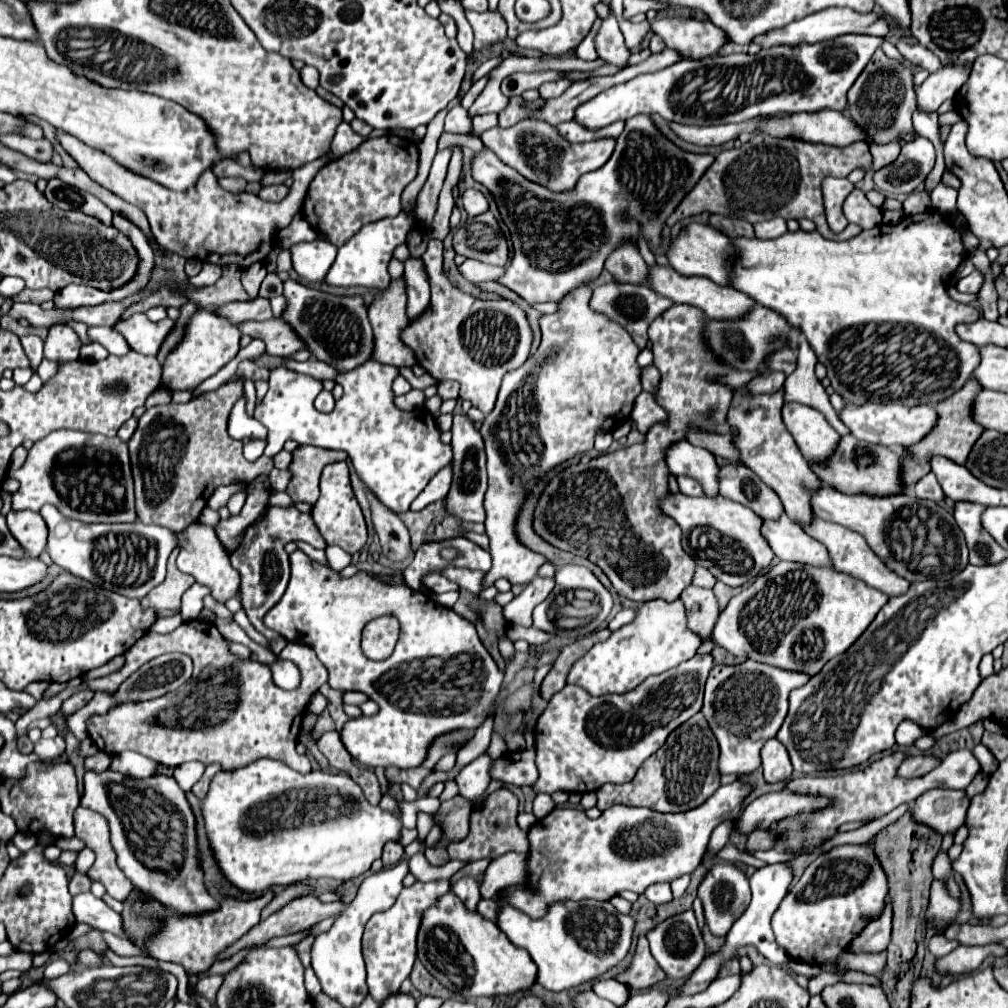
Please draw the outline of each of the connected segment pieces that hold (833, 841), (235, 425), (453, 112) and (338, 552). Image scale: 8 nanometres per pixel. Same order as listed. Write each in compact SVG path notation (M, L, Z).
M901 804L885 816L871 821L856 830L835 835L833 838L826 840L819 849L823 852L827 852L831 850L831 848L843 844L865 843L885 827L896 822L907 811L908 808L909 804Z
M245 396L231 410L229 434L237 440L245 440L245 438L265 440L265 434L267 434L265 426L261 426L261 422L257 422L255 418L249 418L245 412Z
M455 106L447 112L445 118L445 132L453 134L467 134L471 130L471 120L467 116L467 110L463 106Z
M327 546L325 552L327 552L329 566L331 566L335 572L343 570L343 568L349 566L349 562L351 562L351 554L347 554L347 552L345 552L343 548L339 548L339 546Z

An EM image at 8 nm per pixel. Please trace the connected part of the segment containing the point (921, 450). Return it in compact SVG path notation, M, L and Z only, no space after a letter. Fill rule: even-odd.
M971 378L957 394L953 394L951 398L947 398L945 402L937 404L935 410L939 414L939 422L937 426L933 428L933 432L929 432L917 446L911 446L909 452L913 454L913 458L903 458L903 466L905 466L905 486L913 486L919 478L923 478L927 472L929 472L929 458L931 456L947 456L947 458L953 458L953 462L965 462L973 444L977 442L977 438L983 434L983 426L975 422L973 418L973 404L975 404L975 398L977 394L981 392L981 384Z

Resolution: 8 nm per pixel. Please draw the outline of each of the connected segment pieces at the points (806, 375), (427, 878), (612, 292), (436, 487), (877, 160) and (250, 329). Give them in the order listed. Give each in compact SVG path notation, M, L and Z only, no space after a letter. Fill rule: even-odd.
M799 334L799 358L797 358L797 368L793 374L787 376L785 380L785 402L801 402L805 406L811 406L819 412L823 412L823 416L829 420L829 424L841 434L847 436L849 428L841 424L837 412L833 410L829 396L825 392L825 388L821 386L821 382L815 376L815 364L817 364L817 356L813 354L813 348L809 346L809 342L803 338L803 334Z
M415 854L413 862L409 862L409 870L419 882L431 882L431 880L449 880L457 870L466 865L465 862L451 860L443 866L433 866L427 862L423 854Z
M617 282L601 284L599 288L593 290L593 298L591 298L591 308L605 314L611 322L617 322L621 328L625 328L639 348L645 348L647 344L649 324L671 306L673 306L673 300L663 298L649 286L633 286L633 284L617 284Z
M449 466L445 470L441 470L441 474L433 476L429 486L413 500L413 510L421 510L425 506L429 506L431 502L437 502L437 500L443 500L445 494L449 492L449 482L451 482L451 470Z
M871 144L871 156L873 156L873 170L881 170L897 160L901 146L899 144Z
M271 318L265 322L245 320L245 322L237 324L237 328L241 330L241 334L261 338L271 356L289 358L295 352L307 348L307 344L301 338L297 338L297 332L291 328L291 324L281 318Z

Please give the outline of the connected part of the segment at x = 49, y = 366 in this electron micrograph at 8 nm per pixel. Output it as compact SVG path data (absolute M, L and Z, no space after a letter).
M43 360L37 374L41 376L43 382L47 382L47 380L51 380L51 378L57 374L57 364L55 364L55 362L49 362L49 360Z

